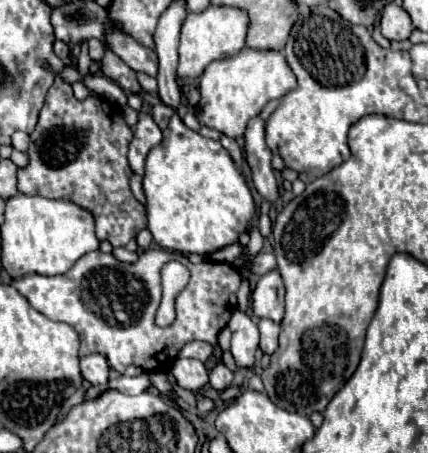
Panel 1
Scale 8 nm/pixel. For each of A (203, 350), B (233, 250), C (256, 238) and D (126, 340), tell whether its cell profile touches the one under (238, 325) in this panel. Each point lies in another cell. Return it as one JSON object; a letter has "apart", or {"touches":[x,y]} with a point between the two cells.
{"A":"apart","B":"apart","C":"apart","D":{"touches":[230,317]}}

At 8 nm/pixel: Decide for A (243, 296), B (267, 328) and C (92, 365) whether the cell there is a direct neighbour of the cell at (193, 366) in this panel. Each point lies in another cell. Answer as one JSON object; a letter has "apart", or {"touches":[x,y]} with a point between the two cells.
{"A":"apart","B":"apart","C":"apart"}

